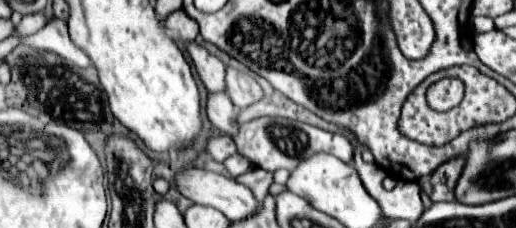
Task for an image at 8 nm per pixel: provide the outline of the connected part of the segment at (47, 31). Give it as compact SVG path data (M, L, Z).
M51 20L43 30L39 30L33 36L27 36L21 40L27 46L35 46L37 50L51 50L59 56L63 56L65 60L77 64L77 66L89 66L91 60L87 58L87 54L83 50L79 50L67 32L67 24L63 20Z

